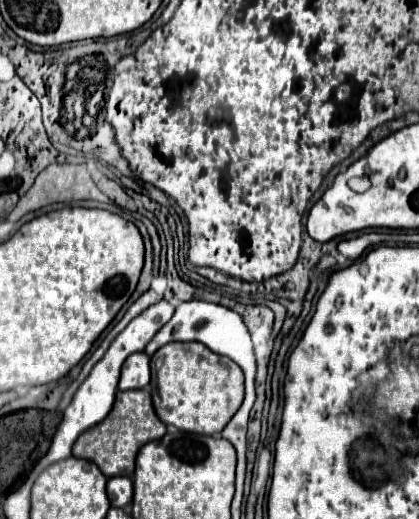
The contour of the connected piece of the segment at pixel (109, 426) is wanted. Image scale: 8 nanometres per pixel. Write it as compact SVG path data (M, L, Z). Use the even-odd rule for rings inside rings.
M141 389L141 391L119 391L115 405L111 413L105 417L103 423L87 429L73 445L73 455L81 459L93 461L105 477L115 477L115 475L127 475L133 477L135 469L135 455L137 451L155 439L161 439L165 435L165 423L159 421L155 415L151 395Z

